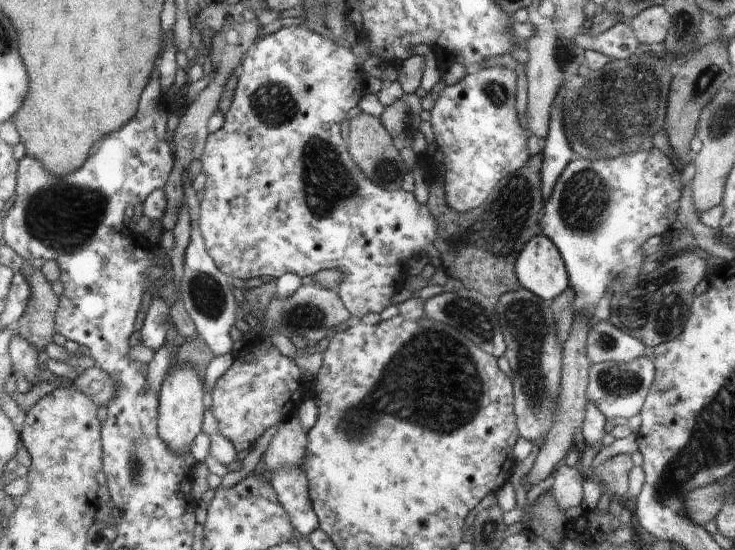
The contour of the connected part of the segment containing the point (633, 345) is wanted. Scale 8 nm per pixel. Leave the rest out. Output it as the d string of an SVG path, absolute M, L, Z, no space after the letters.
M595 320L586 338L586 356L590 363L627 363L649 352L637 338L612 326L609 322Z

